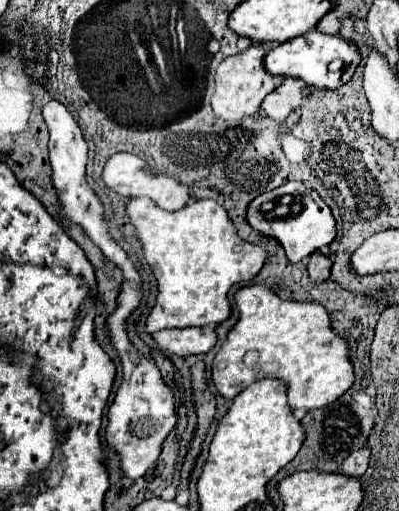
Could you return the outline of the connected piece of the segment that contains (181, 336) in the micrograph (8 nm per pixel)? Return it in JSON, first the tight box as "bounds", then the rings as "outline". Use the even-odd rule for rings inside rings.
{"bounds":[152,327,216,357],"outline":[[[184,327],[184,329],[162,329],[152,335],[162,351],[186,357],[204,355],[216,345],[214,327]]]}

